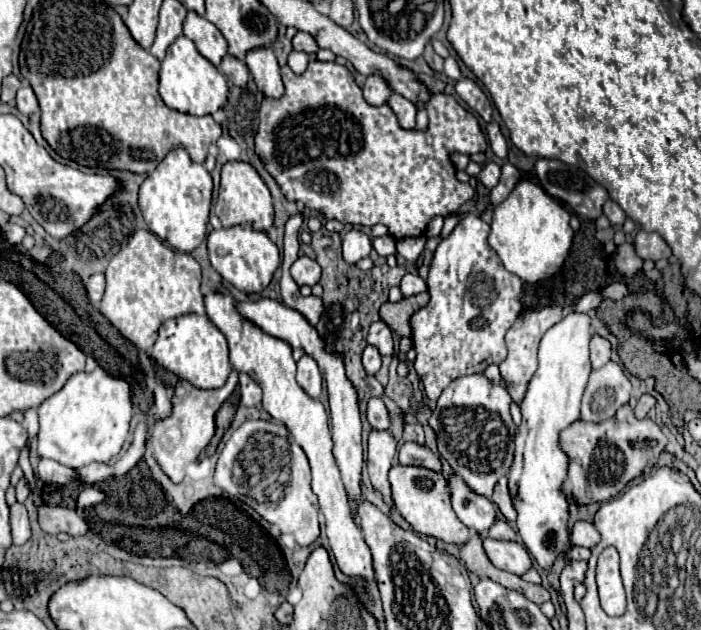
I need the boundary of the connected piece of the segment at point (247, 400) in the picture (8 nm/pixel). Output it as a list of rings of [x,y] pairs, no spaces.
[[[240,373],[240,403],[246,407],[260,403],[260,387],[246,373]]]

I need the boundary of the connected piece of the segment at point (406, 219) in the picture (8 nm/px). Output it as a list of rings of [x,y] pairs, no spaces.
[[[310,61],[302,75],[296,75],[288,65],[282,67],[284,95],[278,99],[264,97],[260,107],[260,123],[254,135],[256,155],[264,169],[276,179],[282,195],[288,201],[302,203],[306,209],[320,213],[326,219],[338,219],[340,223],[372,227],[382,223],[394,239],[422,237],[426,225],[434,215],[450,215],[458,207],[474,197],[474,189],[468,183],[456,179],[456,169],[450,161],[450,153],[482,153],[488,143],[476,121],[452,95],[434,93],[426,109],[430,115],[430,127],[426,131],[402,129],[396,115],[388,105],[372,107],[364,101],[362,89],[356,85],[352,73],[338,63]]]

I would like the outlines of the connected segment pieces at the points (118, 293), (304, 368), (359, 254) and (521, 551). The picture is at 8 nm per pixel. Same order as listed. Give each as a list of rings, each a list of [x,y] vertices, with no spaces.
[[[136,231],[106,267],[106,293],[100,313],[138,349],[148,351],[164,321],[188,313],[206,313],[200,279],[200,265],[192,255],[164,245],[150,231]]]
[[[302,355],[302,359],[298,361],[296,381],[310,397],[314,397],[314,399],[320,397],[320,393],[322,393],[322,373],[320,373],[316,361],[310,355]]]
[[[350,229],[342,237],[342,253],[348,263],[358,263],[360,259],[368,257],[370,251],[372,251],[372,239],[360,229]]]
[[[484,537],[484,551],[488,559],[494,563],[494,567],[502,571],[524,575],[532,567],[528,551],[516,541],[496,541]]]

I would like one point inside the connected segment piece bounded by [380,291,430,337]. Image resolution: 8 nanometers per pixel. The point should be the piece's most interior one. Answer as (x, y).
(397, 316)

